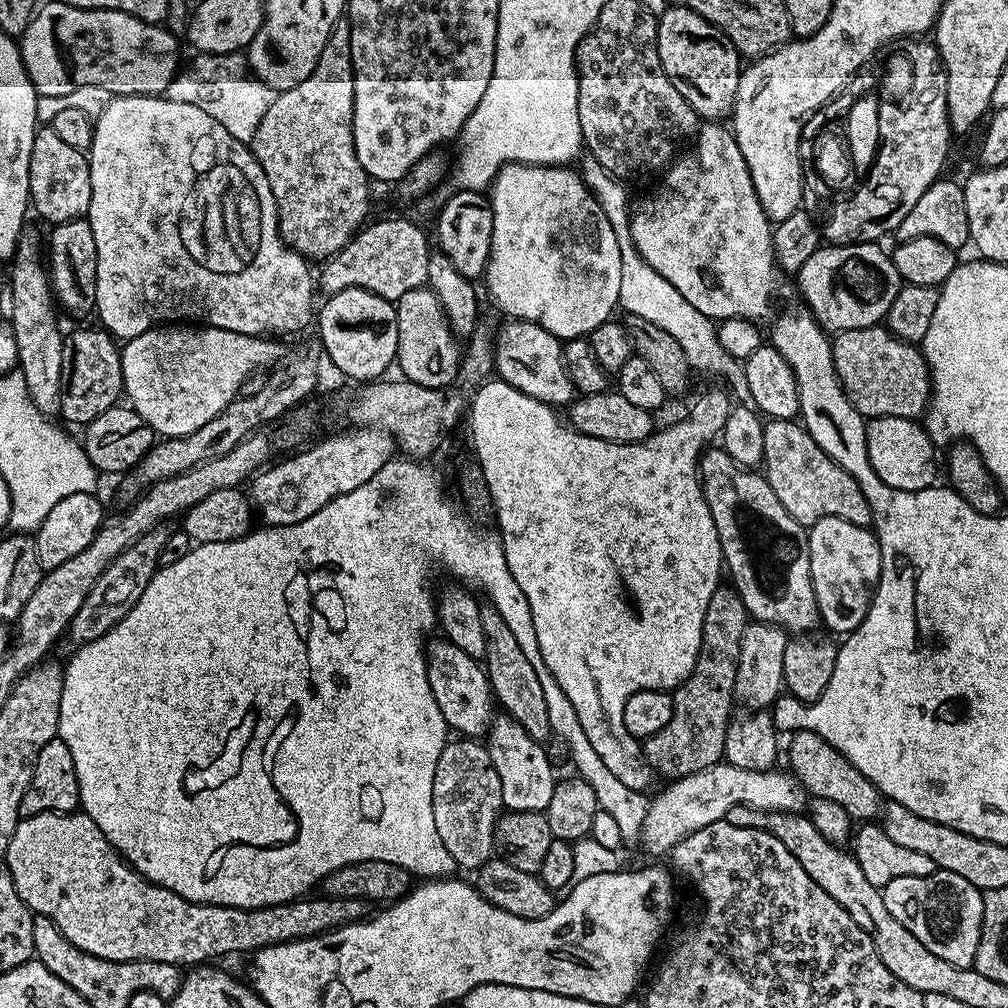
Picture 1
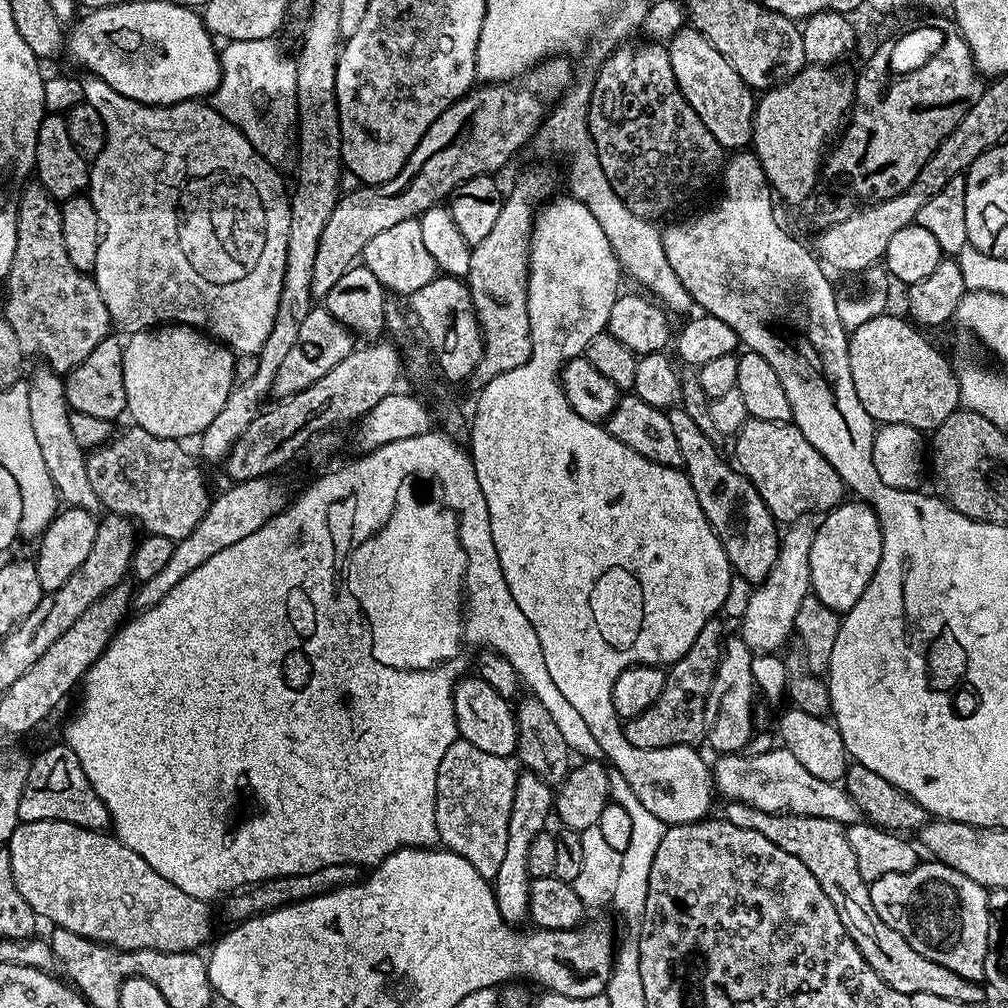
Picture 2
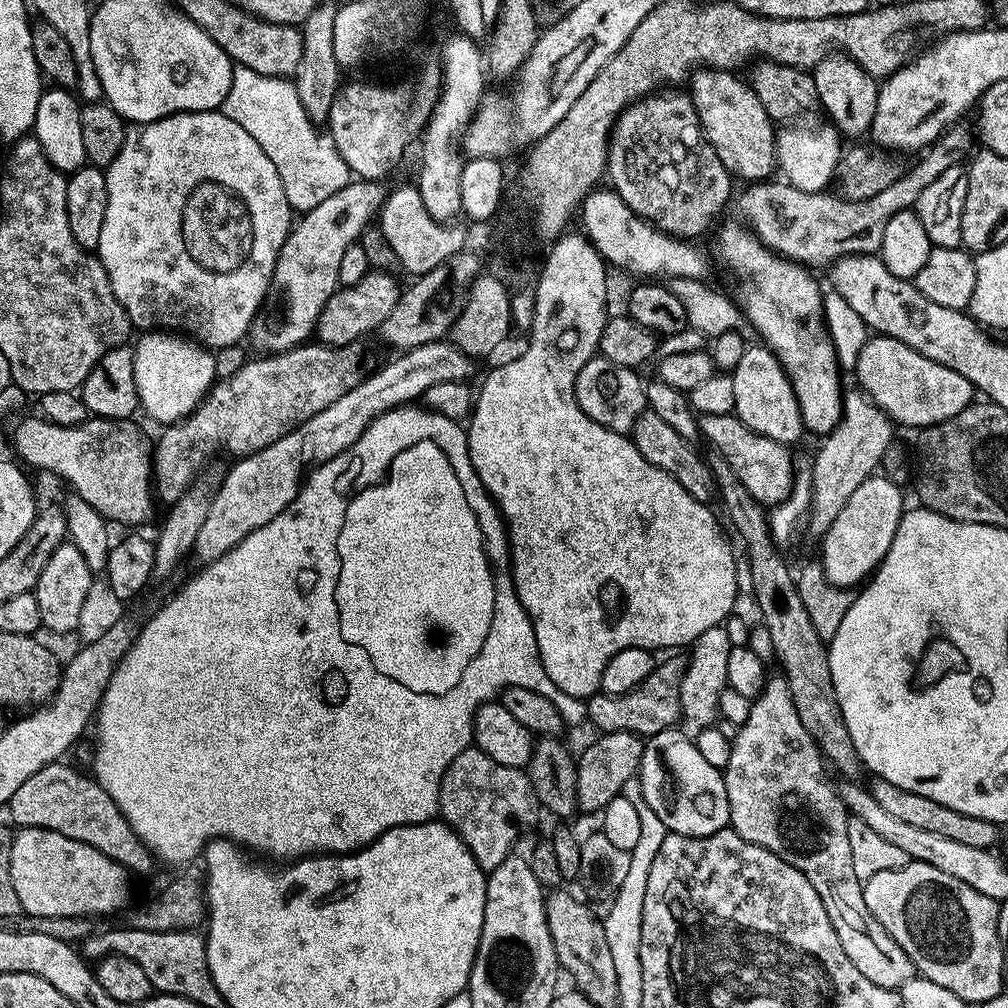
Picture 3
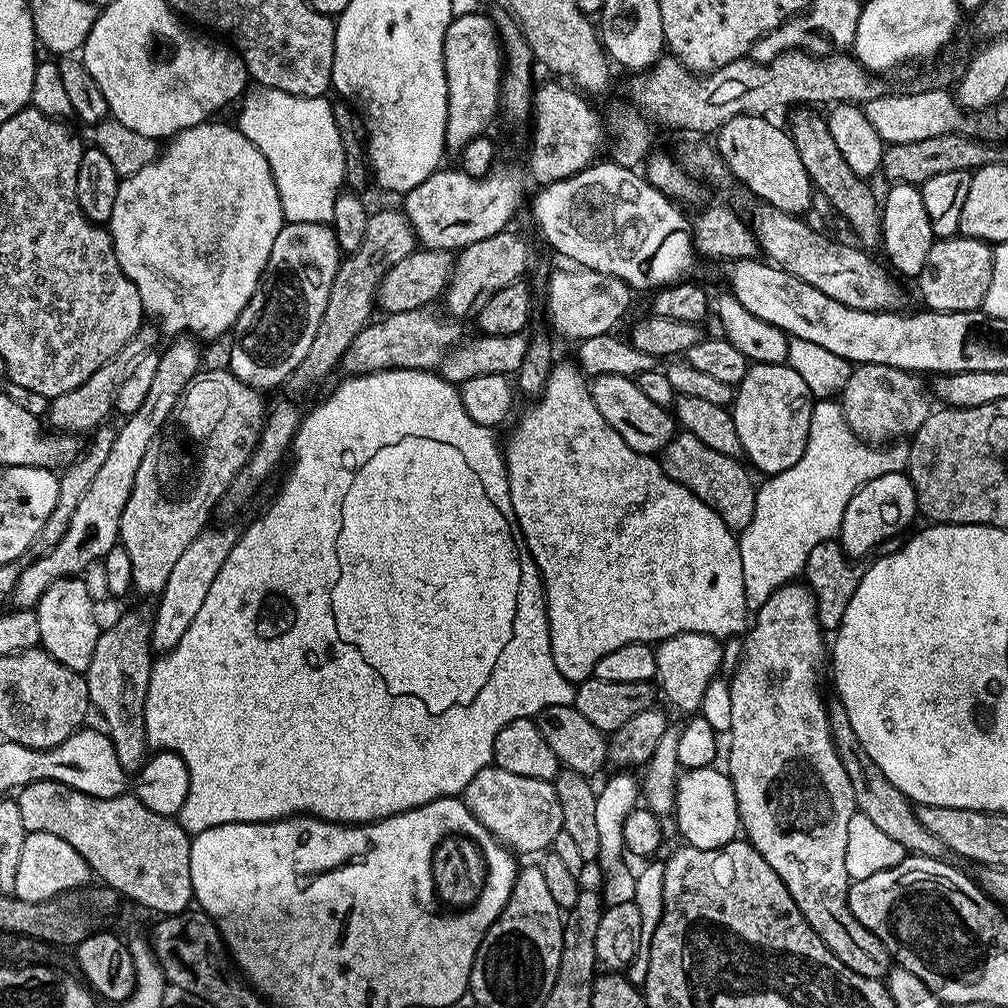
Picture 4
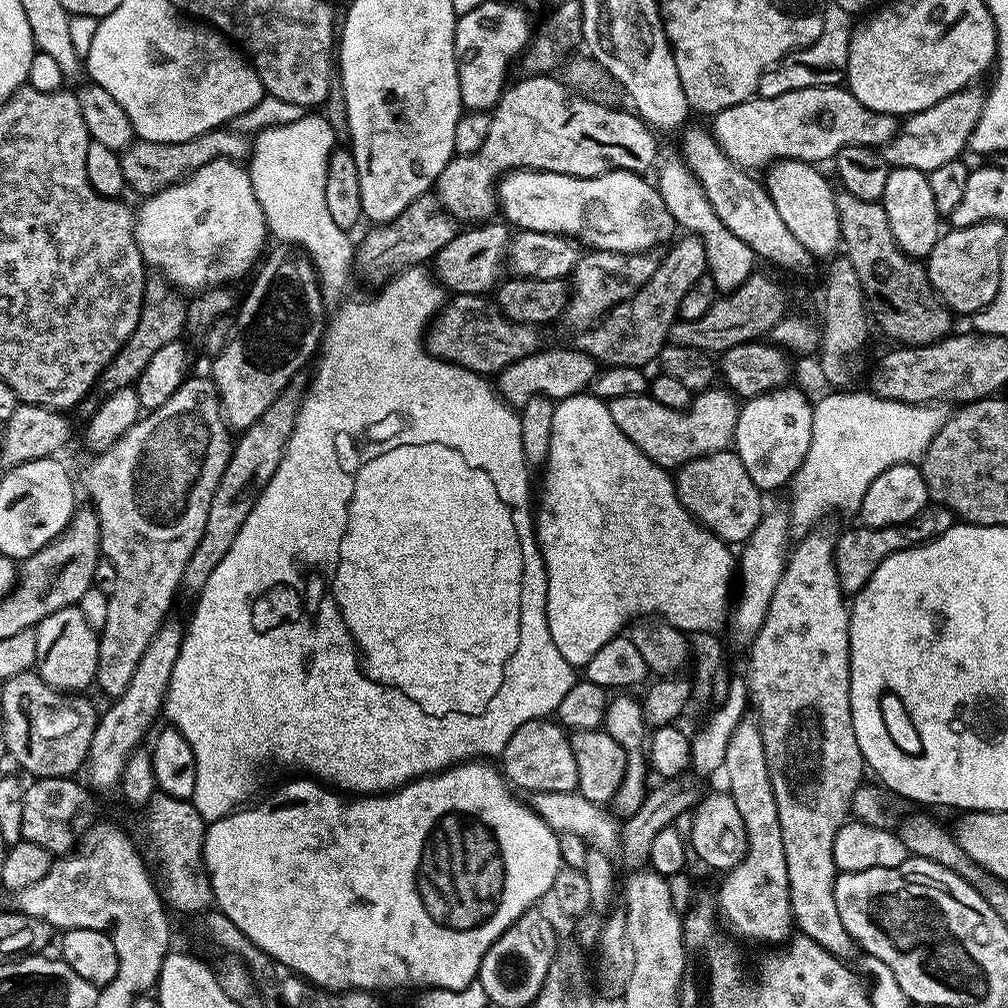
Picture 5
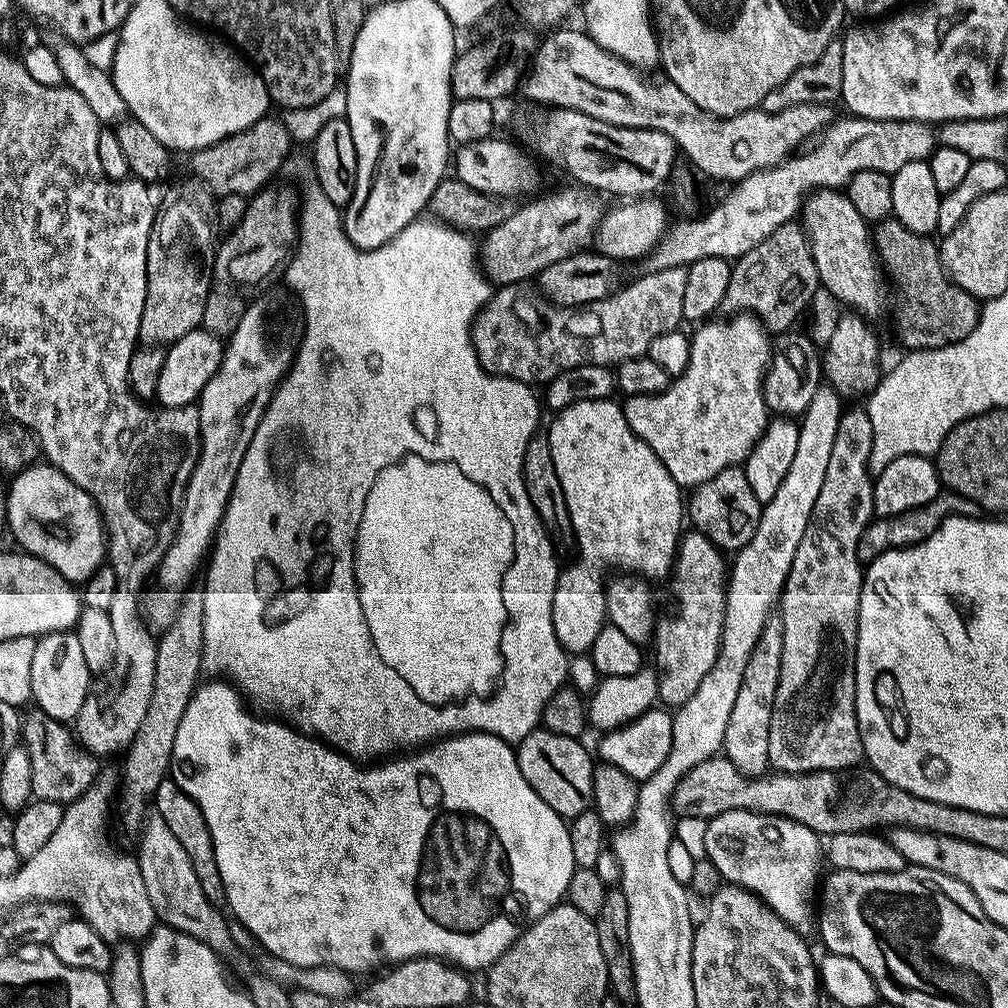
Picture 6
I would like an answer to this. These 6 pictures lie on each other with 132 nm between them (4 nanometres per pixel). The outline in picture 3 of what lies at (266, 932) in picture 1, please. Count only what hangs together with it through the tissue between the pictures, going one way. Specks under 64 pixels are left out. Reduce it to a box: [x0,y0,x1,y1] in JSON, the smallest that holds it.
[6,828,132,918]

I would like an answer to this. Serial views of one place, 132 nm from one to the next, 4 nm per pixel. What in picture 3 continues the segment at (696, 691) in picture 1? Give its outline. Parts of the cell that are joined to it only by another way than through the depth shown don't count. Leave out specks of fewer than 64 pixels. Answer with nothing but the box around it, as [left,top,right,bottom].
[588,654,688,738]

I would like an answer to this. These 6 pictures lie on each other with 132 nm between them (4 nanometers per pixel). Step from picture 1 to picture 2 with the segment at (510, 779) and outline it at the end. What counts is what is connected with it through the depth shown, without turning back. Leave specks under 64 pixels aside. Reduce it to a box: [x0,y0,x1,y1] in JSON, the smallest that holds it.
[491,770,554,926]

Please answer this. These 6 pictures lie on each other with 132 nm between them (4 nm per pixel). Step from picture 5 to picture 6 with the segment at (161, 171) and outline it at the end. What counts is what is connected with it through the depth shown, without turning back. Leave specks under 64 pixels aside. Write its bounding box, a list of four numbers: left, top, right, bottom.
[191,118,294,198]

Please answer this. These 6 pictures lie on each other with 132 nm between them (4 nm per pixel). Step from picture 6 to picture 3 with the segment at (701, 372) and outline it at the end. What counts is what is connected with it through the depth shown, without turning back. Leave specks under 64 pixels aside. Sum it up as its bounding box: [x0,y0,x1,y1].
[576,355,648,433]

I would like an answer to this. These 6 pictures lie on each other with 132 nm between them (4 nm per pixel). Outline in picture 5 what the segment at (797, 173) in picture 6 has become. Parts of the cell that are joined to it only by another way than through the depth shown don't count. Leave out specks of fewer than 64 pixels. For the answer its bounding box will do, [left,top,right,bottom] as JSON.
[563,86,985,330]

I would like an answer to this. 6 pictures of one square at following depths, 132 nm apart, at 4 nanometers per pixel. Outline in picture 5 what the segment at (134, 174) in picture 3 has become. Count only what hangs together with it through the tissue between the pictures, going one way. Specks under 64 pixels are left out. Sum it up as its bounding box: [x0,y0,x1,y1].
[134,160,270,294]

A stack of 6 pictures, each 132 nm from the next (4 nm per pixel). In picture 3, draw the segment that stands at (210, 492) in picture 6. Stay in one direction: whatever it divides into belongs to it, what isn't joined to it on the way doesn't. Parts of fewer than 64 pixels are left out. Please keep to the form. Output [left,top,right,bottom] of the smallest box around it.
[246,179,386,354]

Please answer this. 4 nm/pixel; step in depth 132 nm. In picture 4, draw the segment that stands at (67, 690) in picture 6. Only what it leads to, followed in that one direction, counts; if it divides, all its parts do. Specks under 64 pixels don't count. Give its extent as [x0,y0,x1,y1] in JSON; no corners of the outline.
[34,576,100,672]

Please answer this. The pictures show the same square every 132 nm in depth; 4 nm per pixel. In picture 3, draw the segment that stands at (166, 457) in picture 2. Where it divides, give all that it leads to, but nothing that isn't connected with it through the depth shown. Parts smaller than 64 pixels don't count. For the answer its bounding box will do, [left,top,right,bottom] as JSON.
[12,414,158,525]

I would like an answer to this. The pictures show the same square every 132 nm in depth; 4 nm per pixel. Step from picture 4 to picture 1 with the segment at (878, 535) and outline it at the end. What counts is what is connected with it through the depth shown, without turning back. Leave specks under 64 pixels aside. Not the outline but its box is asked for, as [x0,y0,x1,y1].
[807,516,880,634]

